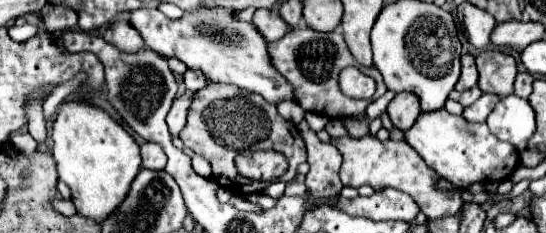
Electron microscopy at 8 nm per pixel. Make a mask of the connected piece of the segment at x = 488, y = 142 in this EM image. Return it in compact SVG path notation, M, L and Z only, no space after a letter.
M446 109L436 113L422 113L416 125L406 131L406 141L422 155L422 159L440 177L456 187L470 187L474 183L506 181L518 167L518 149L496 139L486 123L468 123L460 115L450 115Z

